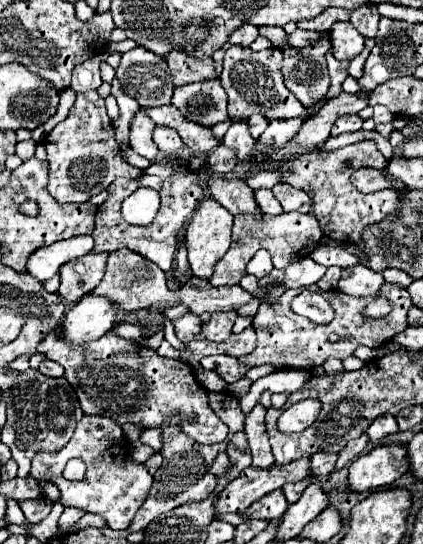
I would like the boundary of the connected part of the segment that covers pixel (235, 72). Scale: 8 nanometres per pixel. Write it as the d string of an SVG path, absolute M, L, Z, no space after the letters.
M232 46L224 56L224 70L220 82L228 94L228 116L232 120L246 120L252 114L262 114L268 120L288 120L306 114L306 108L298 104L292 92L282 80L282 50L268 48L262 52L252 52L250 48Z

